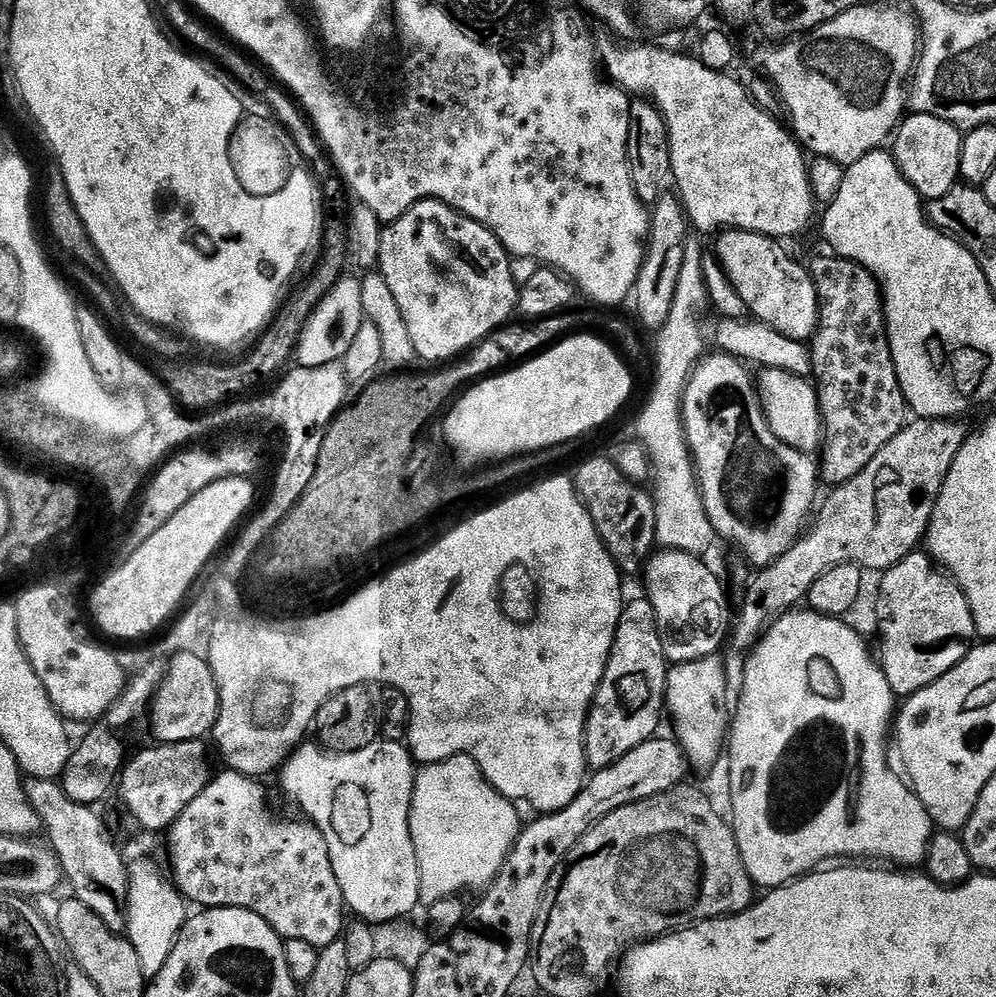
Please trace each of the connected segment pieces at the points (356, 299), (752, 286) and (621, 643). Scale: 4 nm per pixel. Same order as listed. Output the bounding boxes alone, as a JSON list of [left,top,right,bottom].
[[294,276,363,368],[715,230,820,341],[582,598,666,769]]

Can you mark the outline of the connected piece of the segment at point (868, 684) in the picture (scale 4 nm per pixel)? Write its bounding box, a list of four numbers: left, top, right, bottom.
[727,610,934,890]

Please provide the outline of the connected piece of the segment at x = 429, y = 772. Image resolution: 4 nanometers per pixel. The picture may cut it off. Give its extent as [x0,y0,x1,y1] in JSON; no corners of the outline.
[408,756,522,901]

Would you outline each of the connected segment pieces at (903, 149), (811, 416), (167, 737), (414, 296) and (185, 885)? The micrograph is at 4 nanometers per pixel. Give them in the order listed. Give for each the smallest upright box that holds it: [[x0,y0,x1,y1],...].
[[890,112,964,201],[754,367,822,454],[150,651,220,744],[377,200,518,365],[167,771,344,950]]

